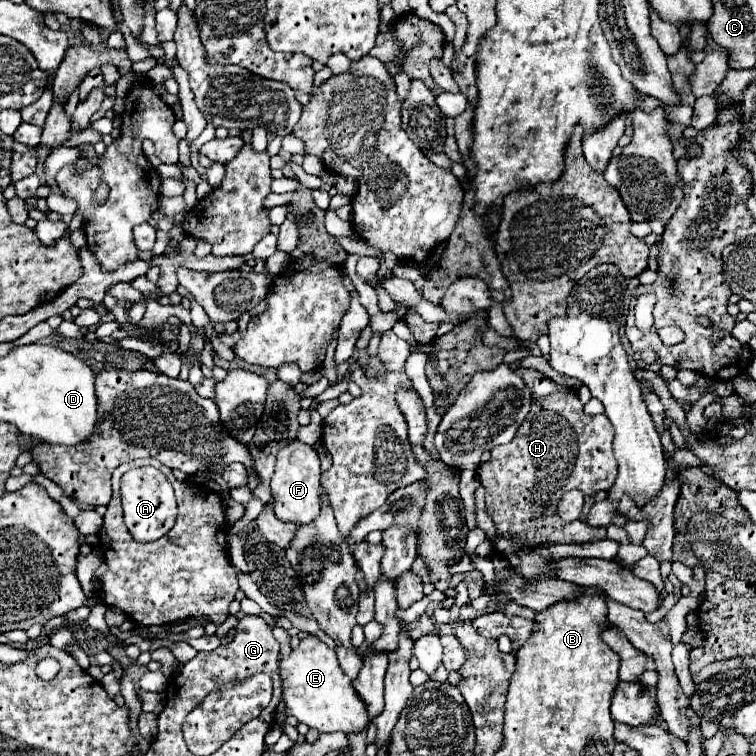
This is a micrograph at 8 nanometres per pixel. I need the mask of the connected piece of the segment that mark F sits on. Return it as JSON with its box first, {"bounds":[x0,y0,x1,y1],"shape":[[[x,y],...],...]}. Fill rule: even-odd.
{"bounds":[271,441,319,525],"shape":[[[293,441],[287,447],[283,447],[277,453],[277,463],[275,463],[275,473],[271,479],[271,491],[273,491],[273,501],[275,501],[275,515],[281,521],[293,521],[297,525],[311,523],[317,513],[319,513],[319,457],[317,451],[311,445],[305,445],[301,441]]]}

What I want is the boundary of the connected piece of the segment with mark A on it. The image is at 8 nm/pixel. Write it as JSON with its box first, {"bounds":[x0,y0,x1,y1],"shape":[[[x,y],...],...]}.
{"bounds":[121,467,177,543],"shape":[[[139,467],[131,469],[121,479],[121,507],[123,507],[123,519],[139,543],[151,543],[155,539],[161,539],[161,535],[167,535],[177,519],[177,501],[173,495],[173,487],[167,481],[167,477],[155,469],[155,467]]]}

